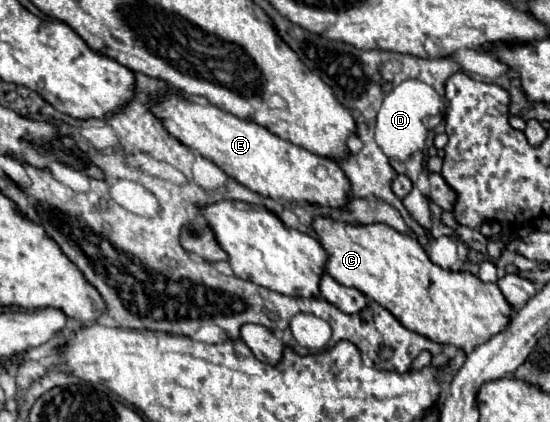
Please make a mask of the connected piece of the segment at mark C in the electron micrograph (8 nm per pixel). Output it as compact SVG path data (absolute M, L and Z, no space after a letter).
M316 218L312 222L314 232L320 238L322 246L328 252L328 262L326 262L326 272L340 284L358 288L372 300L376 300L380 306L384 306L388 312L394 314L408 330L418 332L432 342L438 344L452 344L466 354L472 352L472 348L478 348L488 340L488 336L496 336L508 320L512 320L512 306L500 292L500 288L492 282L482 282L476 274L472 272L454 272L440 268L434 264L420 242L408 234L400 234L394 228L386 224L370 224L370 226L350 226L342 222L334 222L330 218Z

